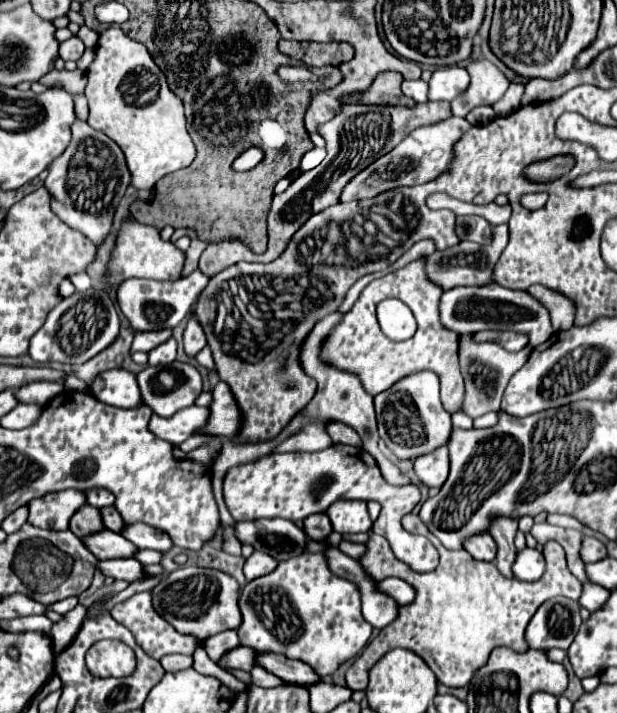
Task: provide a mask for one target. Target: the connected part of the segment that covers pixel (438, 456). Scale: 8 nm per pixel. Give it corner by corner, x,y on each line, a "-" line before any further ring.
440,447
432,455
422,455
414,461
414,471
424,485
440,487
448,477
448,449

